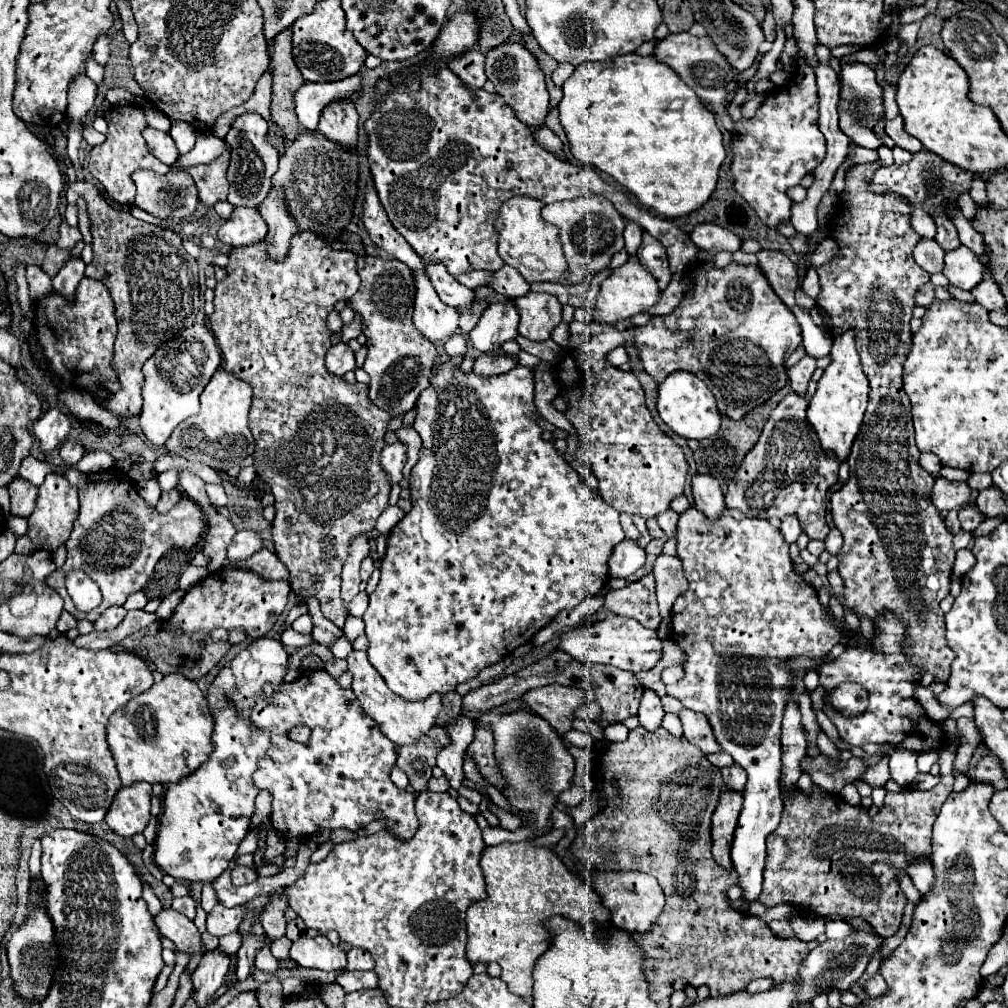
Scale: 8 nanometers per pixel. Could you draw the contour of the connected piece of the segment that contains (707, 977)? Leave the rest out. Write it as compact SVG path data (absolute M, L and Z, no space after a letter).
M641 725L631 729L629 731L629 737L623 741L623 743L609 743L609 747L605 747L605 751L597 751L595 753L595 759L599 763L599 769L597 769L597 775L595 775L595 787L597 787L597 795L601 799L607 801L605 807L601 807L589 821L583 829L579 829L575 841L573 841L573 853L583 859L587 865L593 865L597 869L621 869L619 865L625 861L627 867L623 869L631 869L631 871L645 871L647 875L653 875L659 885L663 887L663 893L667 897L667 905L663 909L663 913L659 915L657 923L653 925L653 929L645 935L633 935L633 939L645 949L645 955L647 955L647 961L645 961L645 975L647 975L647 981L649 981L649 997L653 1001L661 1001L661 999L667 999L671 997L673 993L673 987L671 983L675 979L685 979L689 985L693 987L699 987L699 985L707 985L709 991L711 991L711 997L721 997L721 995L729 995L729 993L737 993L737 991L743 991L749 981L753 979L761 979L761 977L767 977L767 979L773 979L773 985L777 987L777 983L793 983L793 979L797 979L797 969L801 967L801 959L805 959L805 955L809 955L809 951L813 947L817 947L819 943L817 941L801 941L801 939L779 939L771 933L771 929L767 927L765 921L761 921L759 917L753 917L753 915L745 915L745 913L739 913L737 909L731 907L729 903L729 897L727 897L727 891L731 885L737 883L737 873L731 873L731 871L725 871L721 869L713 855L711 855L711 815L717 807L717 801L719 797L727 791L725 789L725 783L721 779L721 773L717 767L711 769L711 763L709 759L705 757L705 753L699 749L699 747L693 747L685 737L675 737L671 735L667 729L657 729L657 731L645 731Z

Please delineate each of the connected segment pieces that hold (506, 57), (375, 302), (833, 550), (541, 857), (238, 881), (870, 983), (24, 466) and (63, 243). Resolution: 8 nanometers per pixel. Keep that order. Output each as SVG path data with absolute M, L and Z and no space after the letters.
M505 43L501 47L493 47L493 51L487 51L485 73L487 79L493 81L495 91L507 101L507 105L511 105L523 123L531 127L543 123L549 111L549 93L545 89L545 79L535 57L521 43Z
M359 257L357 259L357 271L361 275L361 287L359 291L353 295L351 301L347 301L347 307L353 309L357 315L361 315L361 331L367 337L367 359L363 369L369 373L371 383L369 383L369 399L373 399L373 403L377 403L377 407L391 411L393 415L405 413L409 411L417 397L421 395L421 391L425 387L429 387L429 377L433 373L433 369L437 367L439 355L435 345L423 336L411 323L411 315L413 315L413 271L409 271L409 267L405 267L405 263L401 263L399 259L381 259L381 257Z
M833 527L831 531L829 531L829 535L827 535L827 539L825 539L825 547L827 547L827 551L831 553L831 555L837 555L839 551L841 551L841 545L843 545L843 539L841 539L841 533Z
M521 841L521 843L499 843L493 847L485 847L481 861L479 861L481 869L483 869L483 877L485 877L485 885L487 885L487 899L483 901L473 901L473 905L469 905L467 909L467 959L471 963L491 963L497 961L503 969L501 979L507 983L511 993L517 993L519 997L529 997L531 995L531 987L533 987L533 965L537 961L539 955L543 955L551 943L549 933L541 927L549 915L563 915L569 917L573 921L579 921L583 925L591 925L593 929L599 927L607 927L611 923L611 915L609 909L603 907L601 899L597 893L593 893L593 889L585 883L585 879L581 879L575 871L571 871L563 859L559 859L551 849L545 847L535 847L529 841Z
M235 867L231 871L231 881L233 885L245 885L245 883L251 883L257 879L257 873L253 867Z
M875 973L871 979L867 979L865 991L867 991L869 997L879 997L879 995L883 995L887 991L887 983L883 981L881 973Z
M25 457L19 467L19 475L37 487L43 483L45 475L49 475L53 471L55 471L53 465L49 465L47 461L37 461L35 457Z
M65 221L61 223L61 227L59 227L59 233L61 233L61 237L59 237L59 241L57 241L57 245L59 245L59 247L73 249L73 247L75 247L75 243L81 239L81 233L79 233L79 229L77 229L77 227L69 227Z

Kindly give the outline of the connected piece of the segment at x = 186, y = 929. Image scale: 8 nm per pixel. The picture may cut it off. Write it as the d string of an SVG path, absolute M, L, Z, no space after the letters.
M163 909L155 917L157 929L163 937L171 939L181 953L187 953L189 957L205 957L203 949L203 939L195 927L193 921L189 921L185 915L173 911L173 909Z

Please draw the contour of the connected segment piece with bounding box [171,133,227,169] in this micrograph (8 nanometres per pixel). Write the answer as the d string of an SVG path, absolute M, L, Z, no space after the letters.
M199 133L197 135L197 143L195 147L181 155L171 167L191 167L191 165L203 165L203 163L211 163L213 159L219 159L223 153L227 151L227 145L223 139L215 137L213 133Z

